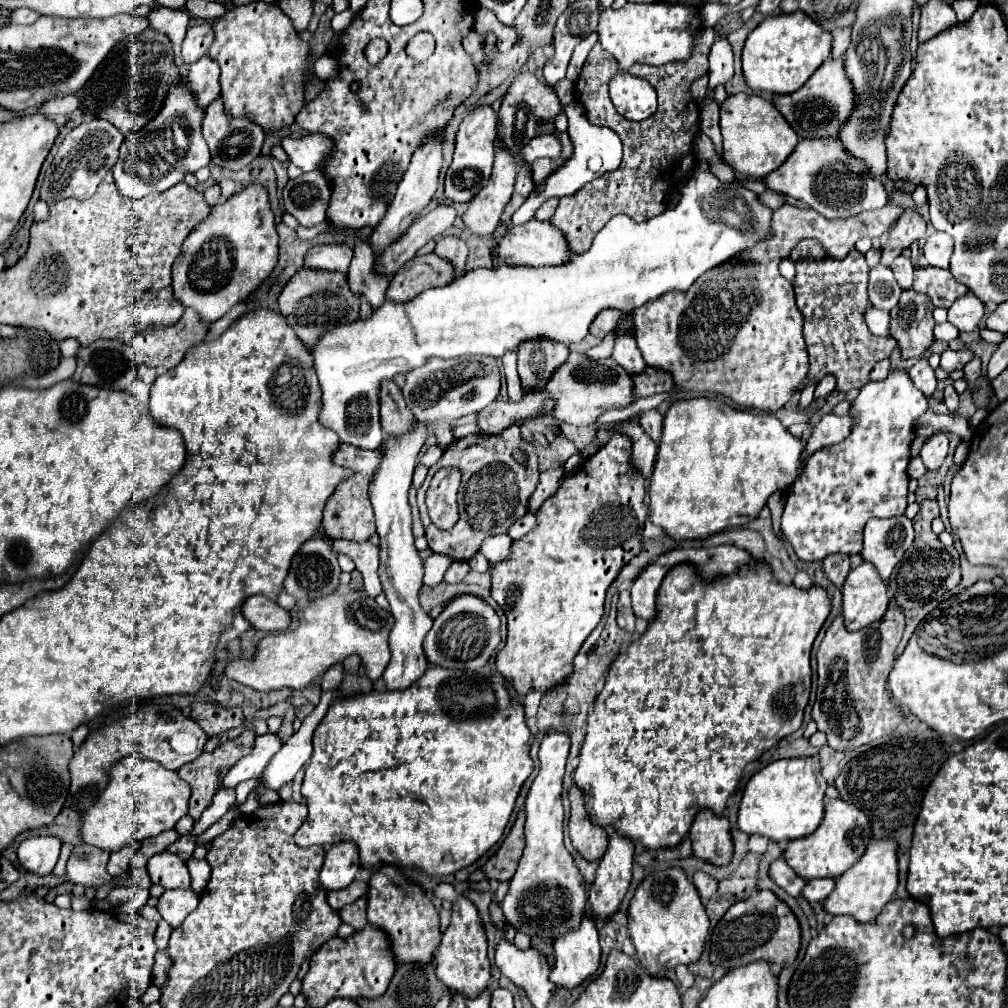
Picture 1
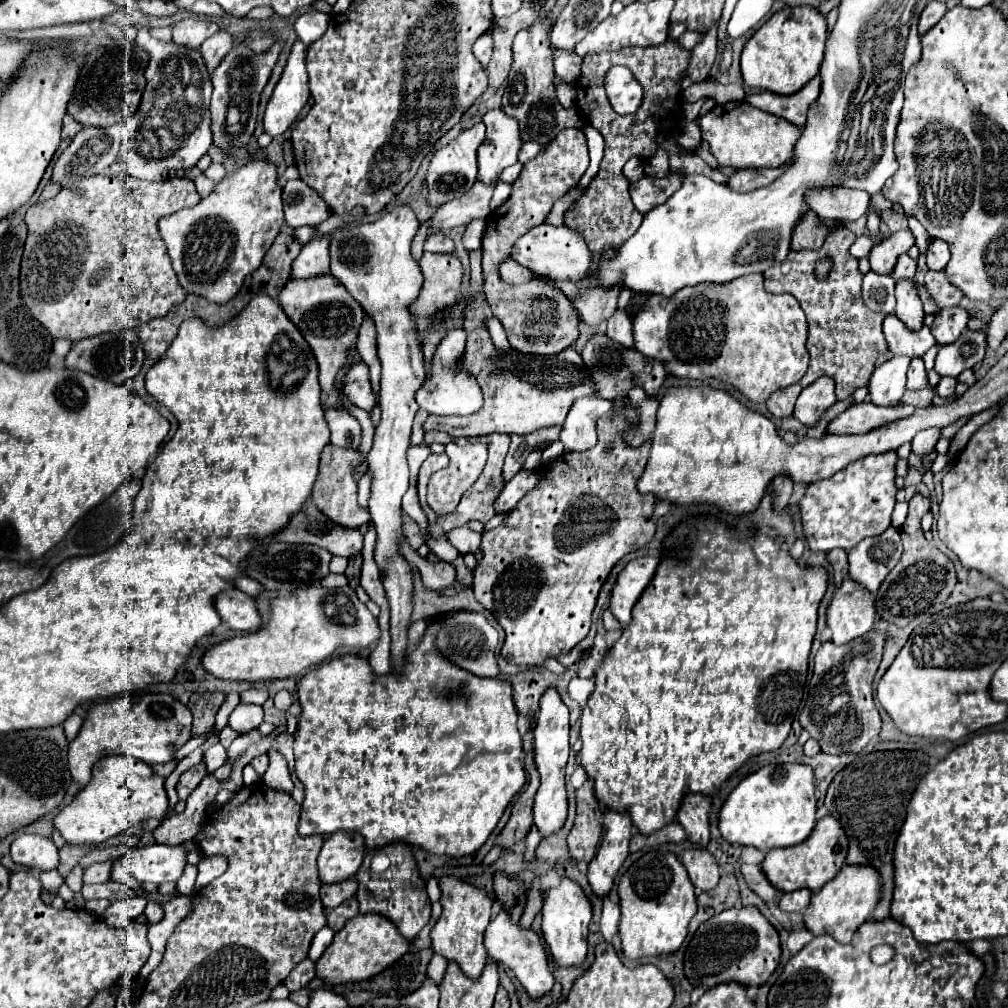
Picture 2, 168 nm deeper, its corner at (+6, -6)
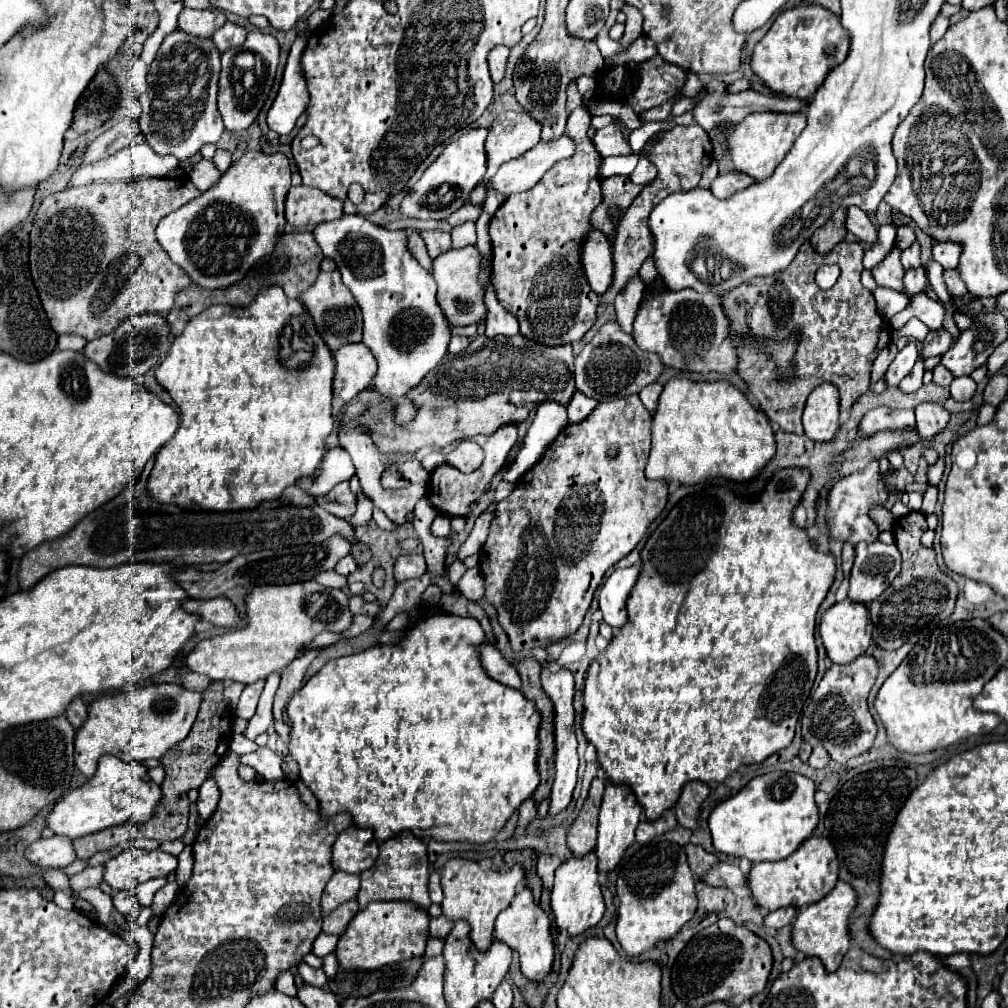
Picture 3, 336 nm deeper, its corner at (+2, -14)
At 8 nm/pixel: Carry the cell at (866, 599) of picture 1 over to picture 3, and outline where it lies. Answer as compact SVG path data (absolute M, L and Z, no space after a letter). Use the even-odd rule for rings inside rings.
M850 598L836 602L834 606L830 606L820 620L820 638L824 642L826 654L830 658L830 662L834 664L848 664L854 658L862 656L872 640L872 624L868 618L868 608L860 602L852 602Z

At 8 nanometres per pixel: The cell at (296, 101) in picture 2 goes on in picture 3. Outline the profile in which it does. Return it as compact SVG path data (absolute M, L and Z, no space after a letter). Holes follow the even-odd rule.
M296 38L286 62L278 96L268 112L268 126L278 134L290 134L298 116L304 114L308 106L308 90L304 82L304 72L300 68L300 58L304 48L306 40Z

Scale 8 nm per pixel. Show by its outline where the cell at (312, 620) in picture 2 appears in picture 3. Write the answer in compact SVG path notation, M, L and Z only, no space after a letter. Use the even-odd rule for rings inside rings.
M316 580L288 586L254 586L246 594L246 624L238 630L198 642L186 656L186 664L192 672L204 674L210 680L252 684L268 678L272 672L284 670L298 656L298 648L322 630L342 634L350 624L352 614L348 610L348 596L342 590L326 588Z

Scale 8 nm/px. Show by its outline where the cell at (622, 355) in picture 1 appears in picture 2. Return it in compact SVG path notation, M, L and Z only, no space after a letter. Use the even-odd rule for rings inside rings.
M616 310L614 316L608 320L608 338L612 338L612 342L616 342L624 348L630 348L630 350L634 348L632 324L624 310Z

